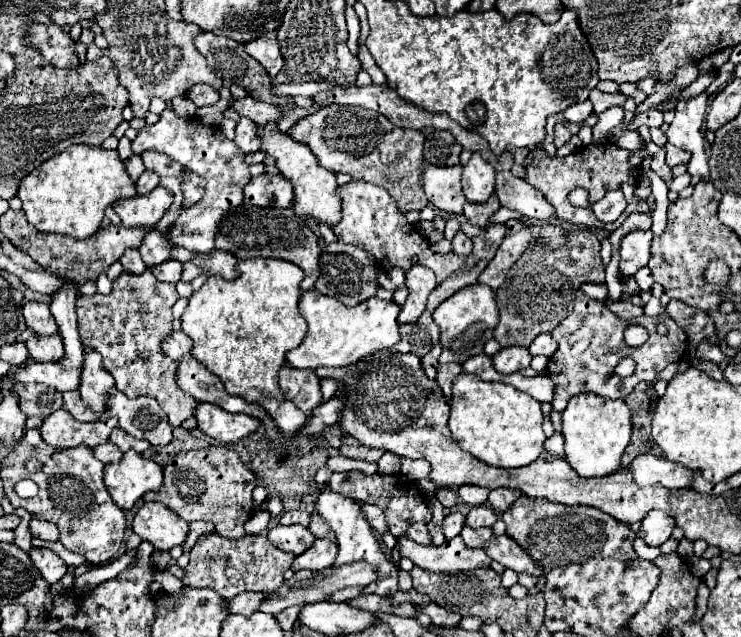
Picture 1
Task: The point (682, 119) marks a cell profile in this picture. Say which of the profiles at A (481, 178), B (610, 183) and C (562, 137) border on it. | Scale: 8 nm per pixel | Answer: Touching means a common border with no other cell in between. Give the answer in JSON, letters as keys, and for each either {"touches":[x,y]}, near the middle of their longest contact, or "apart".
{"A":"apart","B":"apart","C":"apart"}

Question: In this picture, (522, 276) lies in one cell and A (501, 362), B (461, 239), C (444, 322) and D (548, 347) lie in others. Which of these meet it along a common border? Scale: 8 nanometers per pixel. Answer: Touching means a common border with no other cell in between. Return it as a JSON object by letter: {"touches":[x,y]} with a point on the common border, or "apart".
{"A":{"touches":[515,345]},"B":"apart","C":{"touches":[498,313]},"D":{"touches":[537,335]}}

